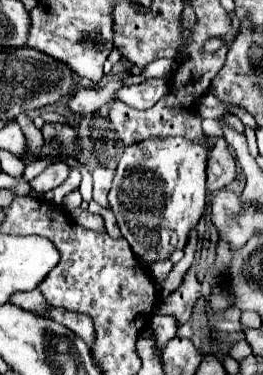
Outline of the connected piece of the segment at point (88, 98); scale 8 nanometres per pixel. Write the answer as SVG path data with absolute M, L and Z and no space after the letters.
M109 81L107 85L103 85L101 89L79 89L75 91L69 101L67 101L67 107L73 111L73 113L95 113L101 105L107 105L109 101L113 101L113 95L115 91L121 87L123 83L121 81Z

